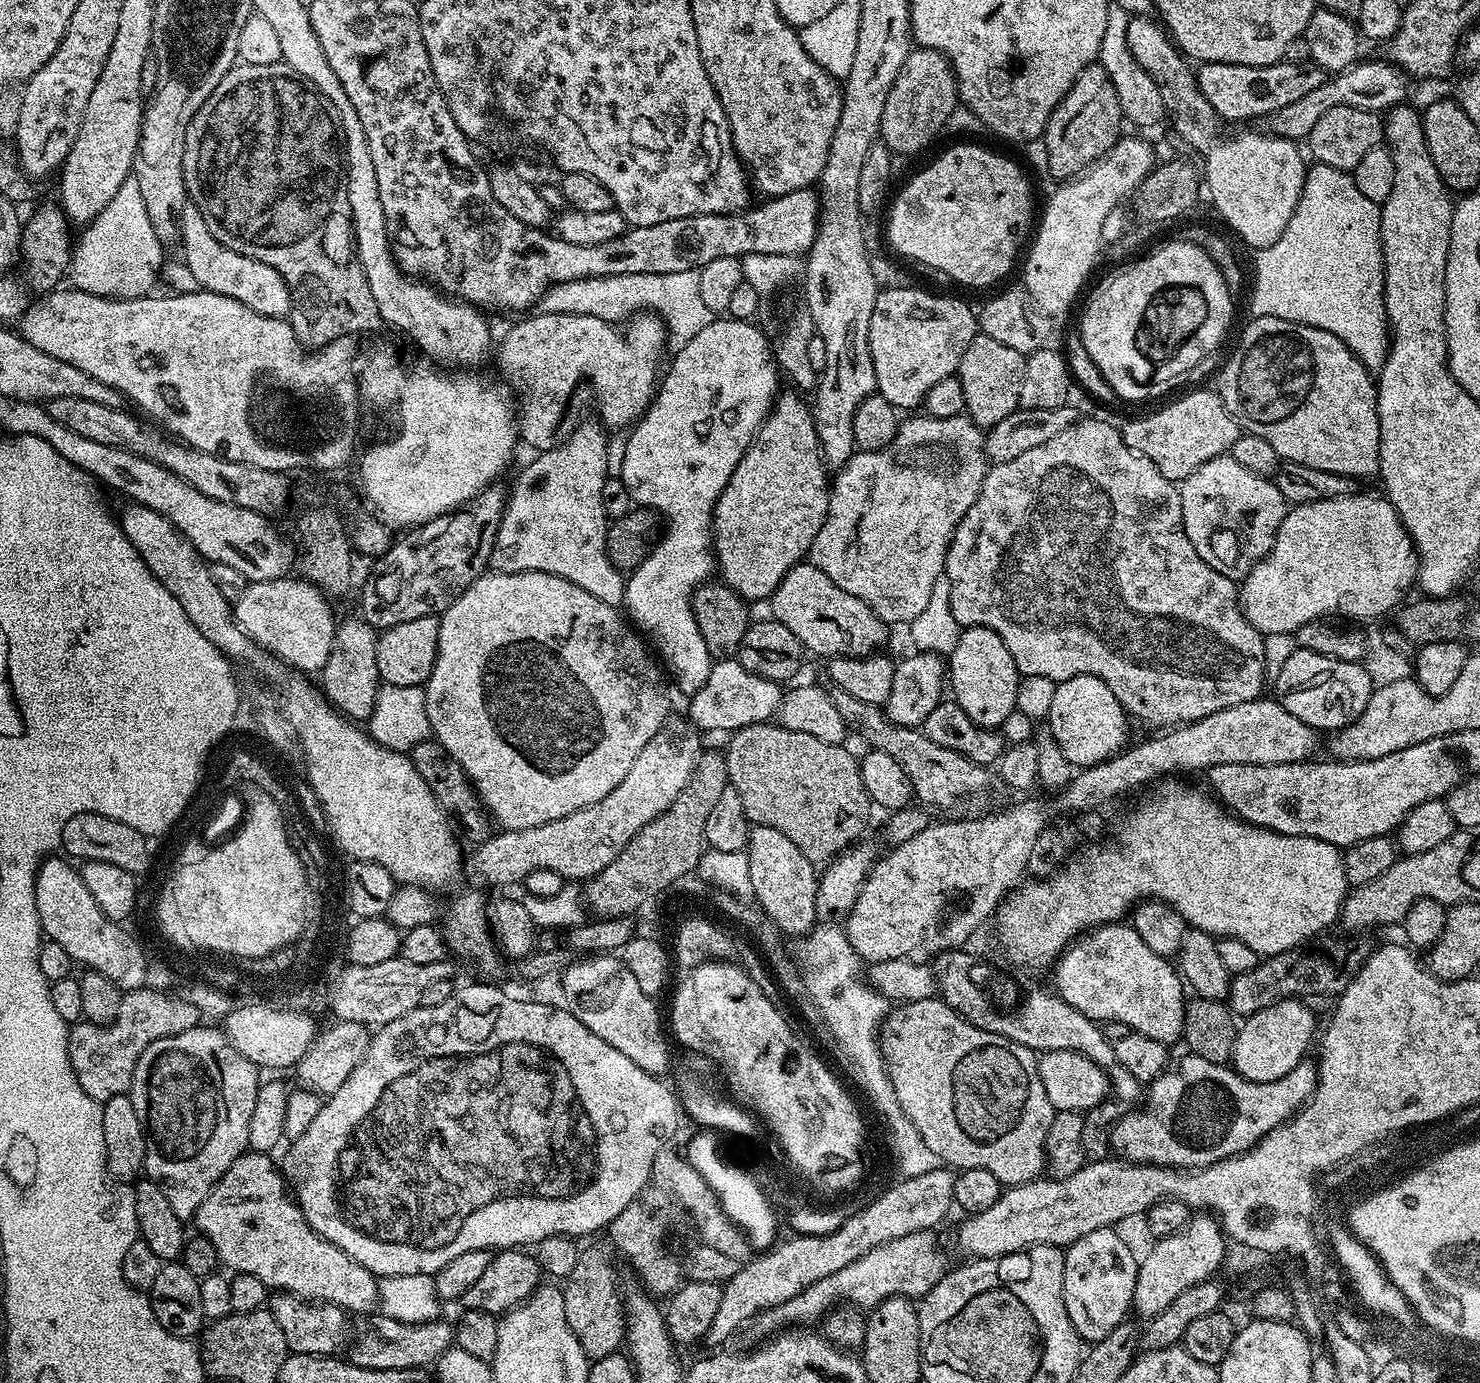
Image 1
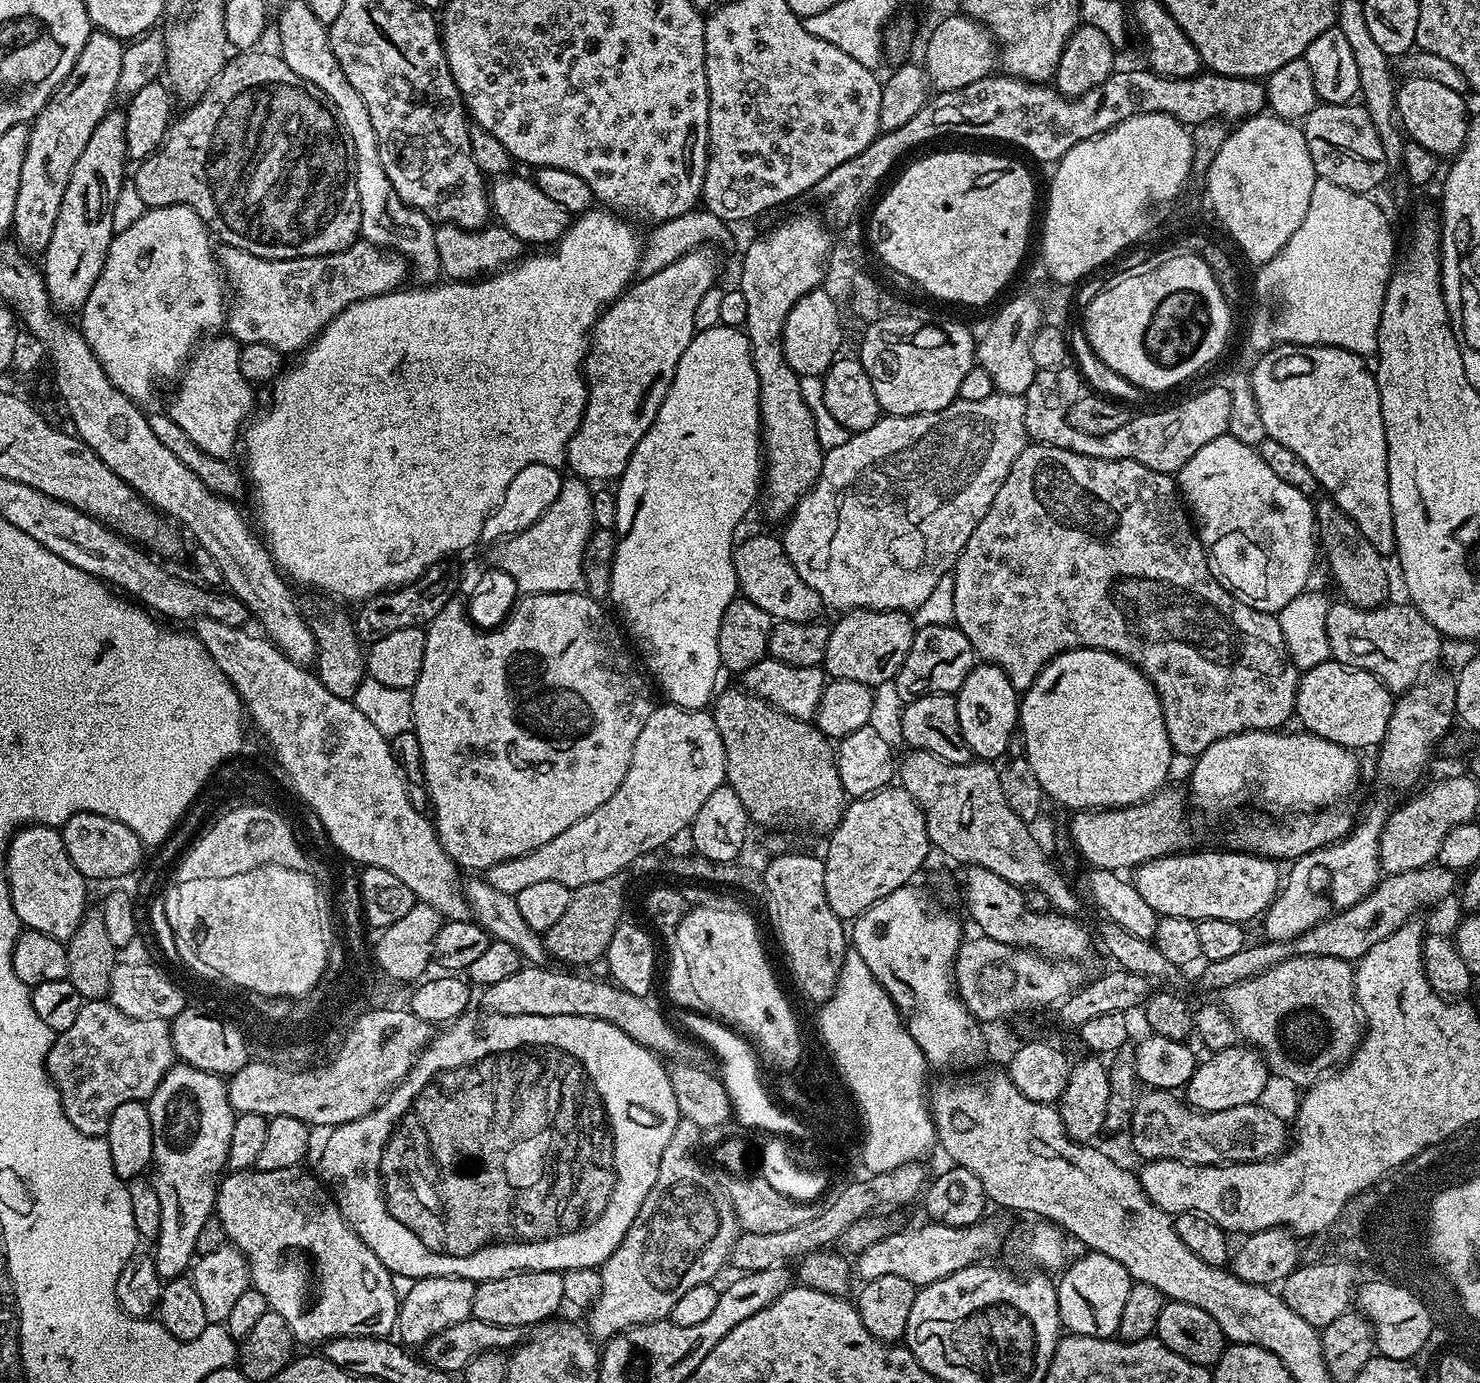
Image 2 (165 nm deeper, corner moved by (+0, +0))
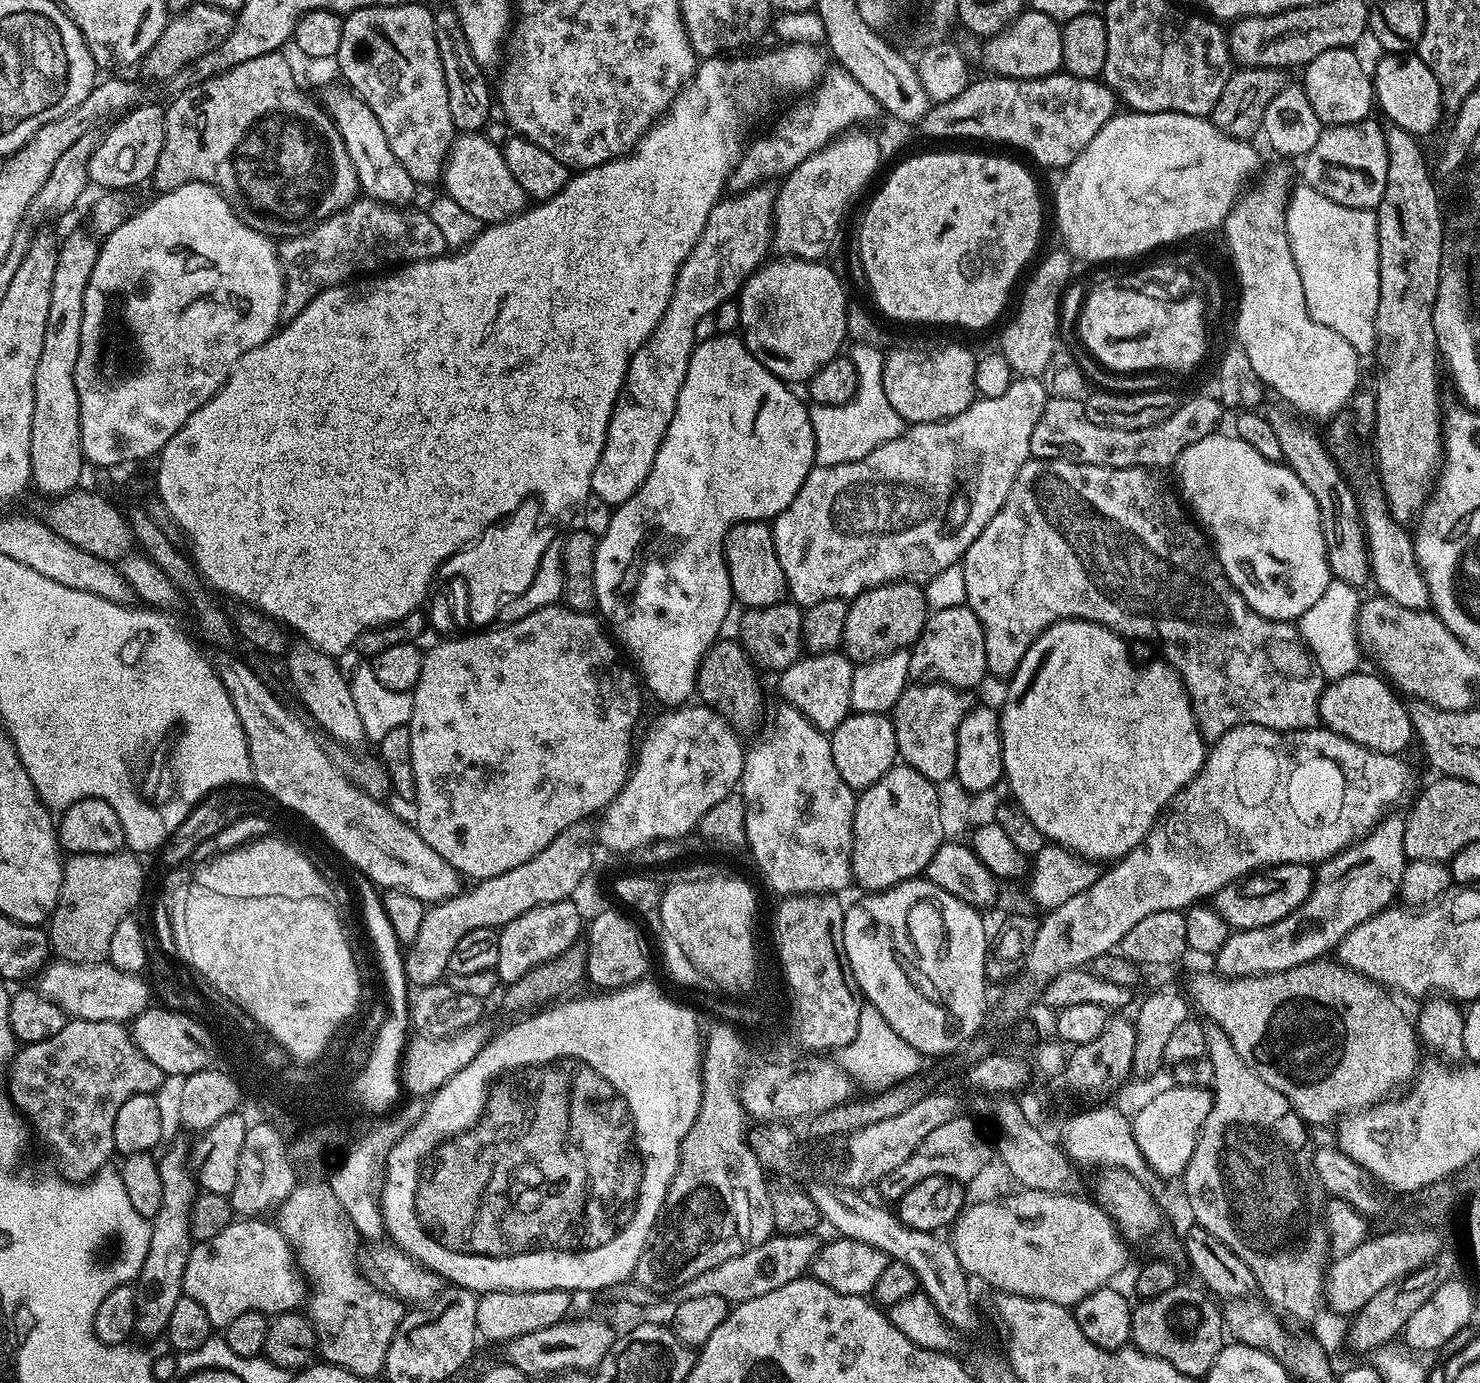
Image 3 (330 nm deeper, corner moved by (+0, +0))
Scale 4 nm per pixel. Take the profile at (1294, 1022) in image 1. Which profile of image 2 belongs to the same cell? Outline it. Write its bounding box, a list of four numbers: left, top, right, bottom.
[1186,1042,1270,1112]

